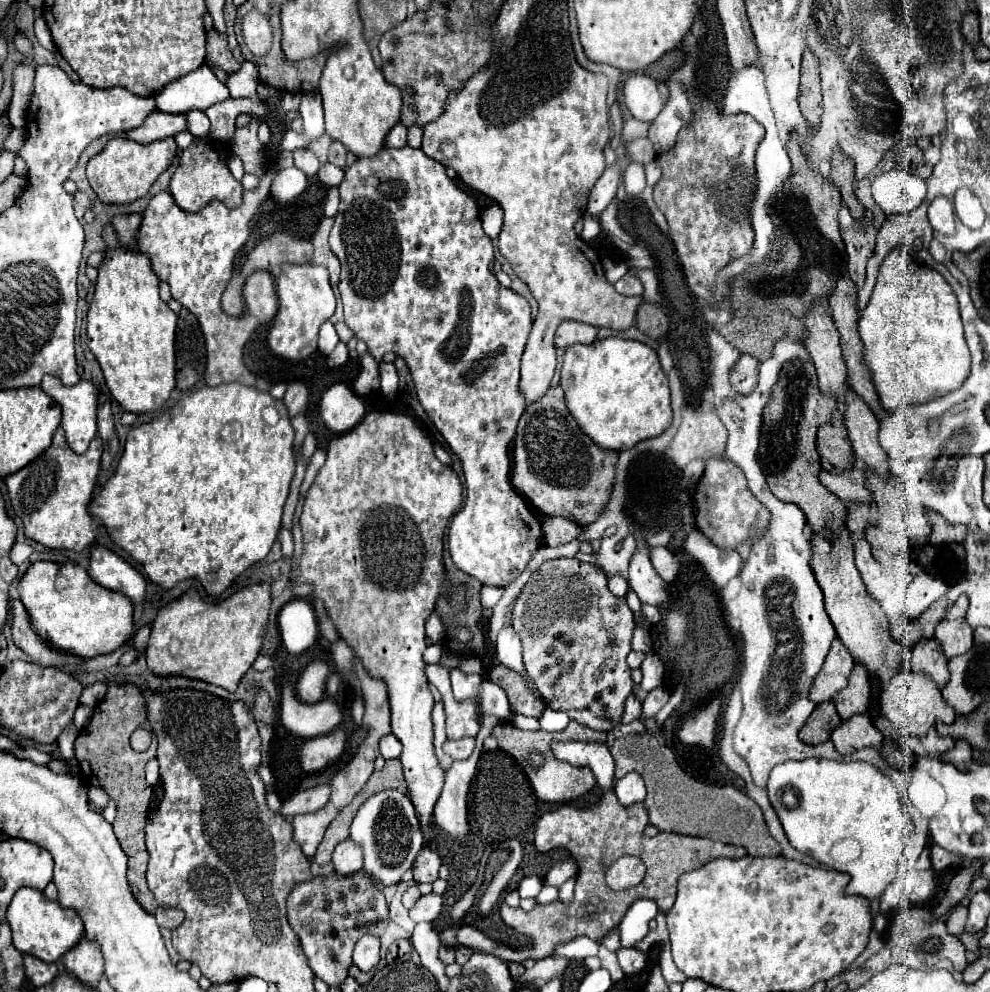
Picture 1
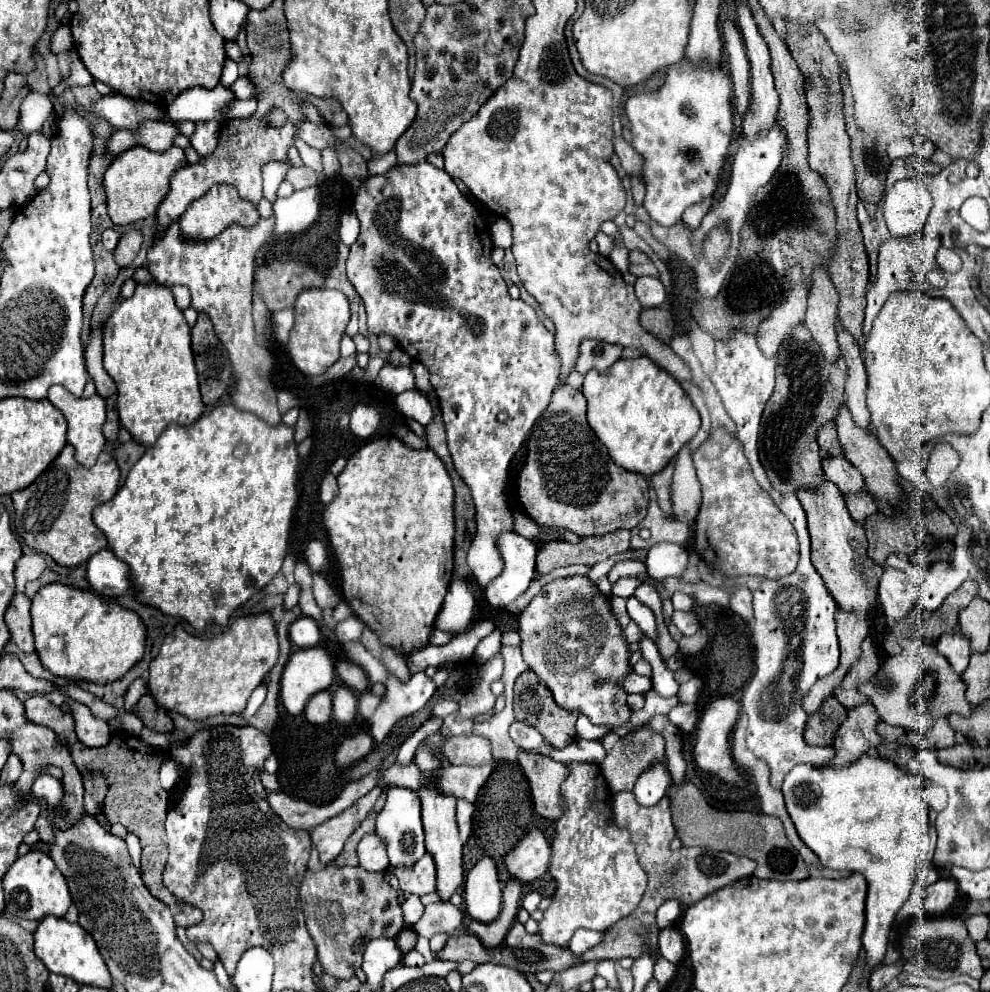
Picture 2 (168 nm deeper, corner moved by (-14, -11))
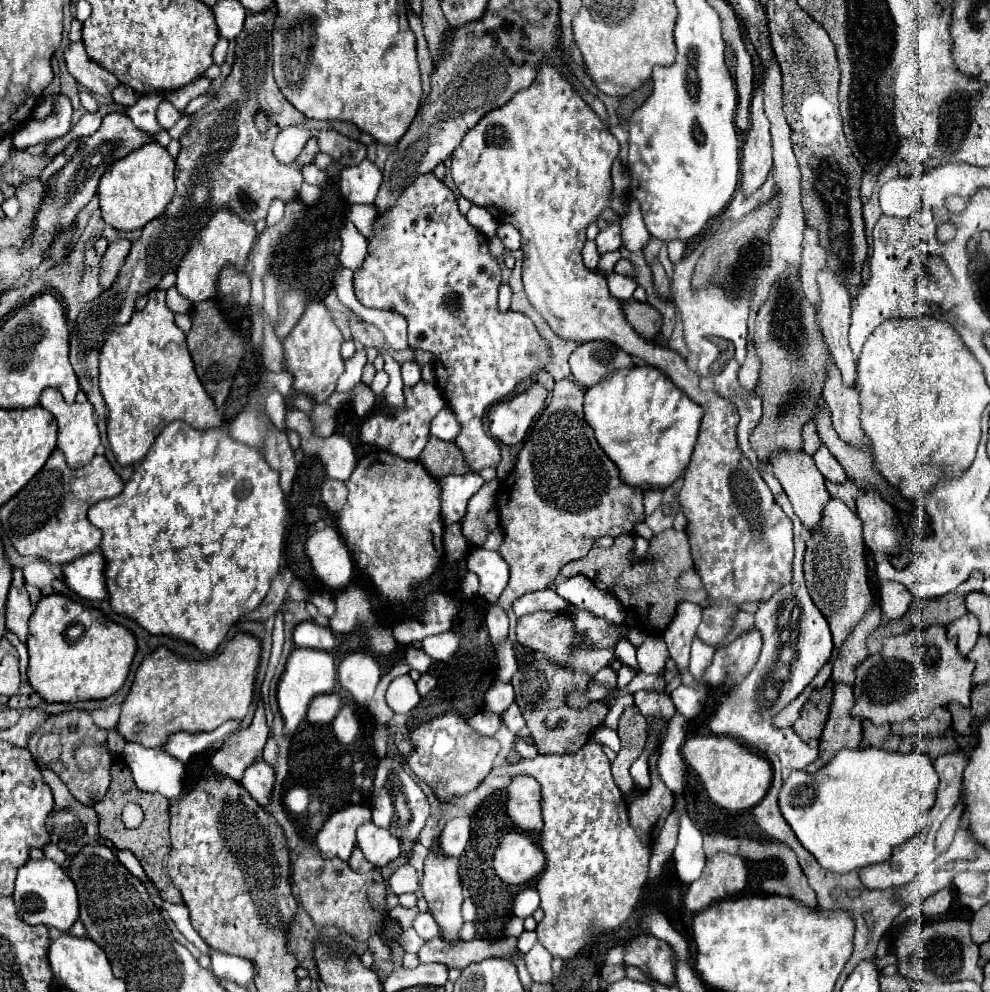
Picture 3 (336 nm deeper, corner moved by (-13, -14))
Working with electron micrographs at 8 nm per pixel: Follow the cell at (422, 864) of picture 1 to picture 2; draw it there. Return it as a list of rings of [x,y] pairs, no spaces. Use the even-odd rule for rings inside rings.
[[[431,855],[419,859],[411,869],[395,869],[399,879],[399,889],[405,893],[433,893],[435,891],[435,861]]]

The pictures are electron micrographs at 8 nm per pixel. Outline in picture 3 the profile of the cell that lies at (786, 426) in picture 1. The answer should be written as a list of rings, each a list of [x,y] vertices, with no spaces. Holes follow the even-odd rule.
[[[790,270],[788,278],[774,282],[768,300],[760,306],[754,348],[760,358],[760,378],[754,392],[762,398],[762,418],[754,432],[750,432],[750,444],[768,462],[776,450],[802,450],[802,426],[812,420],[826,380],[824,364],[828,360],[828,348],[816,330],[814,308],[806,300],[794,270]]]

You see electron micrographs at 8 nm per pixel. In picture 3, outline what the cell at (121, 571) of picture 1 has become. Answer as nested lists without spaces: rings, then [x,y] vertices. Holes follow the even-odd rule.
[[[94,550],[70,564],[62,566],[66,586],[84,600],[106,600],[106,576],[104,558],[100,550]]]

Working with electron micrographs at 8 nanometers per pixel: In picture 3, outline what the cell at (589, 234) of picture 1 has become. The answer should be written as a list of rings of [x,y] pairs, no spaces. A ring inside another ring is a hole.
[[[586,242],[584,248],[582,248],[582,260],[584,260],[586,268],[596,270],[598,258],[600,258],[600,256],[598,256],[598,252],[596,252],[596,244],[594,244],[594,242]]]

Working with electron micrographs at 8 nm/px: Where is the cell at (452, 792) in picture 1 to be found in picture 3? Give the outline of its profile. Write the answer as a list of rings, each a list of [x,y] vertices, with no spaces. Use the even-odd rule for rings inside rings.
[[[452,818],[446,822],[442,834],[438,836],[438,854],[442,856],[460,856],[470,838],[470,820]]]

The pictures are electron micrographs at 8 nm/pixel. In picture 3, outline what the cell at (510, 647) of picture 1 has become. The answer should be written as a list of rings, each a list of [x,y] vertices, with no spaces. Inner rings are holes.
[[[492,602],[488,606],[488,612],[486,612],[486,626],[488,626],[488,632],[490,632],[490,638],[492,642],[504,638],[508,634],[508,616],[506,612],[498,606],[498,602]]]

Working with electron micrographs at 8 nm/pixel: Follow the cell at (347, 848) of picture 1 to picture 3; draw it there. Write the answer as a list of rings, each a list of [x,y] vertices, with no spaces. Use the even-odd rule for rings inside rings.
[[[372,820],[364,822],[358,828],[358,846],[364,852],[364,856],[376,866],[382,868],[400,854],[398,838],[392,836],[388,830],[378,828]]]

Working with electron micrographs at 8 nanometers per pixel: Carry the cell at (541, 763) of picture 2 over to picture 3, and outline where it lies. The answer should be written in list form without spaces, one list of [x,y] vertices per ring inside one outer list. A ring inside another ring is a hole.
[[[516,776],[508,790],[506,790],[506,812],[510,820],[526,830],[526,832],[540,832],[542,822],[542,808],[540,808],[540,786],[530,776]]]

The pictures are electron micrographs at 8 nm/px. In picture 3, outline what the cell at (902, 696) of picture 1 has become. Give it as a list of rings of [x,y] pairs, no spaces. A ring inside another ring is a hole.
[[[942,624],[886,638],[882,652],[868,656],[856,668],[856,702],[850,714],[882,726],[928,716],[934,706],[944,706],[952,700],[970,706],[972,670],[974,662],[958,652],[956,640],[948,640],[946,626]]]

